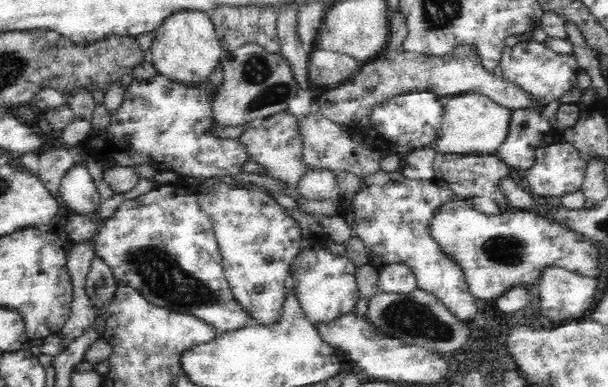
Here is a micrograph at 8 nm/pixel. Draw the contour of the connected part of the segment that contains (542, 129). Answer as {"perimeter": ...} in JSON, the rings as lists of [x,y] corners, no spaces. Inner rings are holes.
{"perimeter":[[[514,110],[508,138],[496,155],[512,170],[528,170],[536,163],[536,150],[553,137],[551,126],[541,113]]]}

